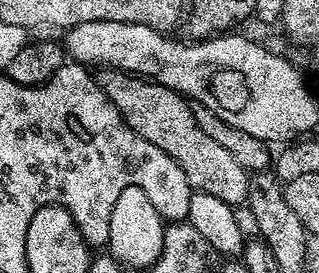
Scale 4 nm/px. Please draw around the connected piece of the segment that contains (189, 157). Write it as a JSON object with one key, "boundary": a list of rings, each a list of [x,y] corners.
{"boundary":[[[104,68],[95,75],[95,79],[126,124],[130,124],[142,140],[150,140],[150,144],[162,148],[162,152],[166,152],[166,156],[186,172],[186,180],[195,193],[218,196],[218,200],[233,208],[239,207],[239,202],[240,205],[247,203],[249,171],[244,170],[242,164],[238,164],[238,160],[234,160],[234,156],[226,153],[215,140],[210,140],[202,128],[198,128],[198,120],[194,120],[194,112],[190,112],[188,107],[189,99],[125,70]]]}

